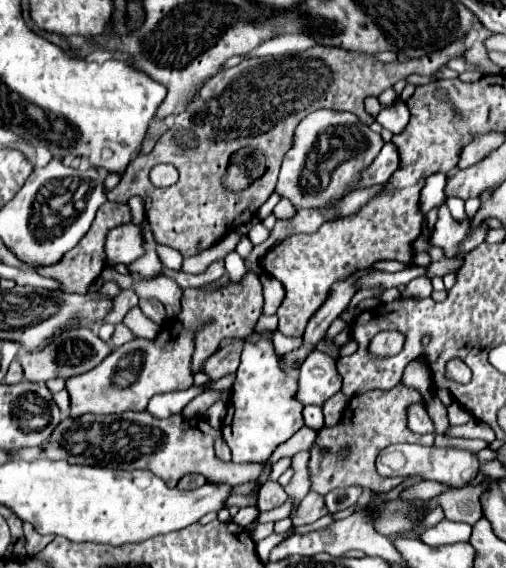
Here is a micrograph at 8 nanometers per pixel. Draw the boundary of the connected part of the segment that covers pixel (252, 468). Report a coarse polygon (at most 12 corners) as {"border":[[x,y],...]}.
{"border":[[146,410],[62,420],[46,458],[146,468],[174,488],[256,480],[222,462],[204,416]]}

